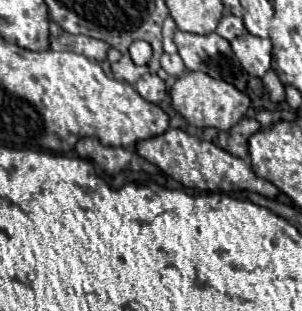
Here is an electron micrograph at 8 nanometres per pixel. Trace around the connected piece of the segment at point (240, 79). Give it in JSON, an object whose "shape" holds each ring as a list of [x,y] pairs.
{"shape":[[[176,31],[174,43],[188,71],[204,71],[214,79],[234,85],[242,93],[248,89],[248,73],[236,59],[230,43],[218,33],[194,35]]]}

